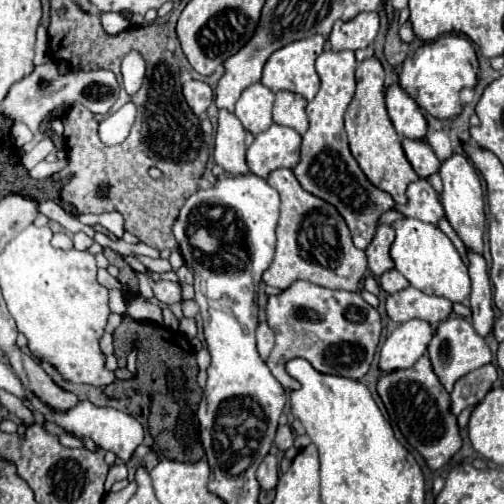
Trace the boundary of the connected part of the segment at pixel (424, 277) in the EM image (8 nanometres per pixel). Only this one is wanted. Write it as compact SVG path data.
M403 217L393 223L393 229L395 229L395 241L391 245L391 259L395 263L395 269L409 281L409 285L427 295L445 297L453 303L463 301L469 295L471 281L467 265L463 263L451 239L437 225Z

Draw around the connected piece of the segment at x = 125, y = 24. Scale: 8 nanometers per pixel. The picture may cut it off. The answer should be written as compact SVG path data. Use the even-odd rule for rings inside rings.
M101 13L101 23L109 35L117 35L119 31L129 29L129 25L131 25L121 13Z

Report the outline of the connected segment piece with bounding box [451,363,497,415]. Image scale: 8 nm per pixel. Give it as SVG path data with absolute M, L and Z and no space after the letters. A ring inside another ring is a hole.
M489 363L483 365L467 375L463 375L451 391L451 411L455 415L459 415L465 407L481 403L483 397L487 395L487 391L493 389L497 381L497 369Z

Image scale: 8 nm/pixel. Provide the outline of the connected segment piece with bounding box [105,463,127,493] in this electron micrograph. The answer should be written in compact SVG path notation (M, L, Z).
M117 463L109 469L109 475L107 475L107 481L105 481L105 493L109 493L111 485L115 481L121 481L121 479L127 479L127 467L123 463Z

